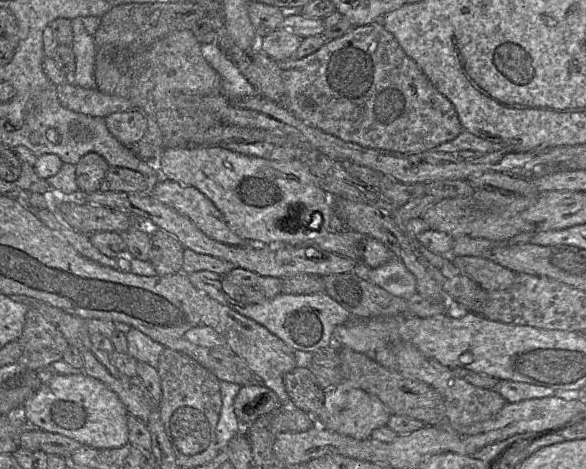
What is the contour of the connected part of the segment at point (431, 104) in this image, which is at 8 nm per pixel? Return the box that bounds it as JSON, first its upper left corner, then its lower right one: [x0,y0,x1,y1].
[277,21,463,153]

